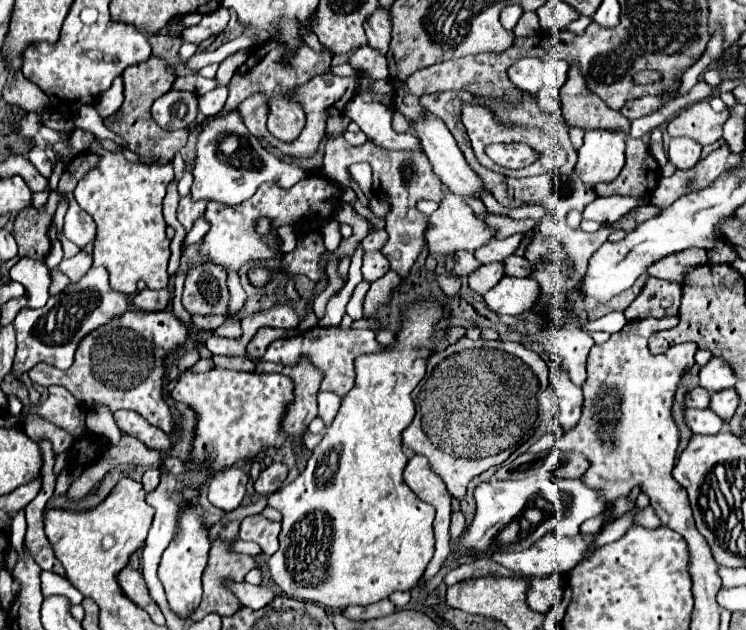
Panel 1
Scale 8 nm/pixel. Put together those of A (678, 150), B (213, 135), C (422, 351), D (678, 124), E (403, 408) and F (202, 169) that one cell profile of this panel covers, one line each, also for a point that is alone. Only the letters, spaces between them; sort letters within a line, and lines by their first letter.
A
B F
C E
D

